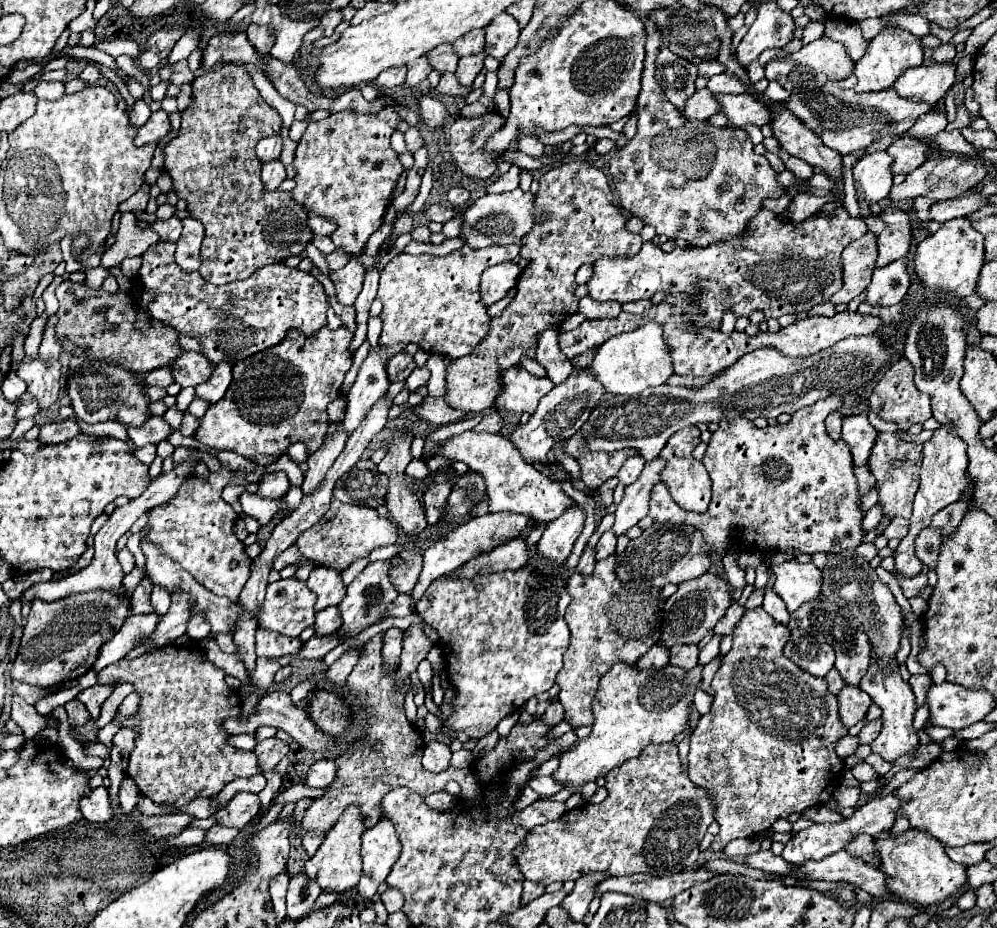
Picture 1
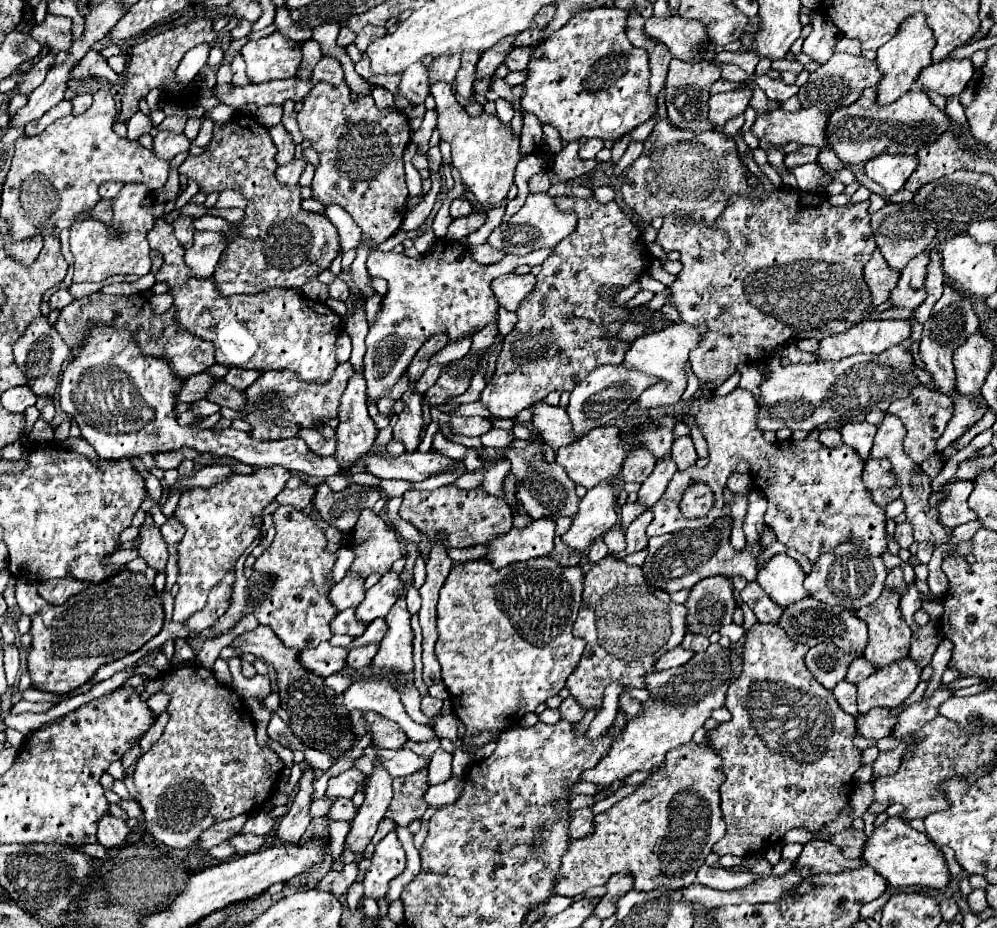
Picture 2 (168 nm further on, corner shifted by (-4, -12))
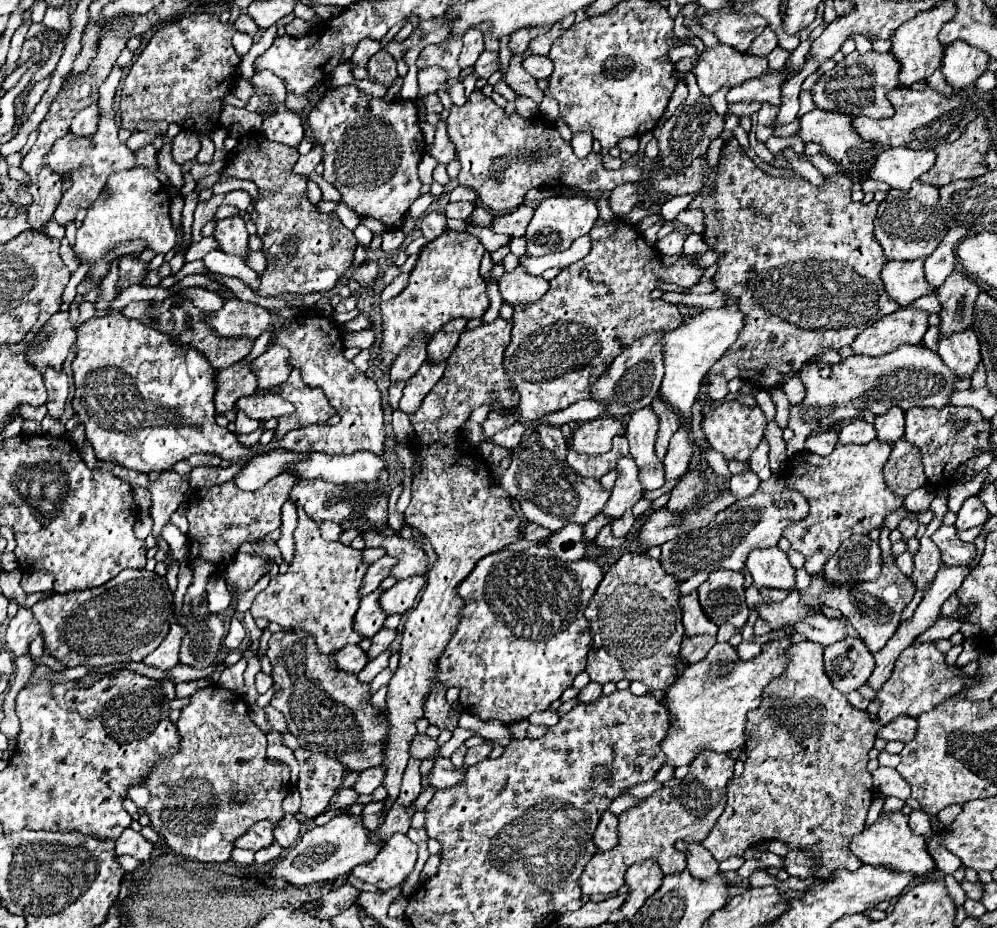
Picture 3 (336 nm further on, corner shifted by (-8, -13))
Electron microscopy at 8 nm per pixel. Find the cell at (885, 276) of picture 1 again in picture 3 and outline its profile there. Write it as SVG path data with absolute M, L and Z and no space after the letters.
M952 228L944 240L938 244L938 248L924 260L924 278L926 282L936 290L944 284L944 280L954 270L954 244L960 242L960 238L966 236L966 228Z

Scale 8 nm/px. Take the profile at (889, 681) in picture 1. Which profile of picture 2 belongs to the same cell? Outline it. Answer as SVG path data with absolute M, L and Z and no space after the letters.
M884 587L882 595L880 595L880 599L876 599L876 603L870 603L868 607L860 607L858 611L854 611L854 615L858 619L866 621L866 625L868 625L868 647L864 649L864 657L868 661L876 663L878 667L886 667L908 655L912 631L900 613L900 595L894 589Z

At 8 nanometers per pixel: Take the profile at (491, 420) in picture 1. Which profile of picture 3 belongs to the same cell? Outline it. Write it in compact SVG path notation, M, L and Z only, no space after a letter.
M516 422L516 424L512 424L510 428L504 428L504 430L500 430L498 434L494 434L494 436L492 436L492 442L494 442L496 446L516 448L516 444L518 444L520 438L522 438L522 434L524 434L524 426L522 426L520 422Z

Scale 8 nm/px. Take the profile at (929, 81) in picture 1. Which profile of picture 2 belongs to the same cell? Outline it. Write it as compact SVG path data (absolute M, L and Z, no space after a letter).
M946 57L938 63L928 65L920 73L914 85L916 89L938 91L944 97L950 97L950 95L960 95L966 89L966 83L972 79L972 75L974 75L974 67L970 59Z

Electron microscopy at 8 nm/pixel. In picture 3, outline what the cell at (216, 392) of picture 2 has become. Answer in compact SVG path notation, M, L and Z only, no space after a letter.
M256 392L236 400L236 408L246 412L254 420L268 420L294 412L292 404L282 400L278 394L256 394Z

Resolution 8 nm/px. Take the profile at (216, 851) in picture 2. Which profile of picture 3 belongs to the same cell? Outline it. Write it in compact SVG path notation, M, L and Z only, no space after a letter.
M234 848L230 860L236 862L236 864L252 864L254 862L254 852L252 850L242 850L242 848Z

